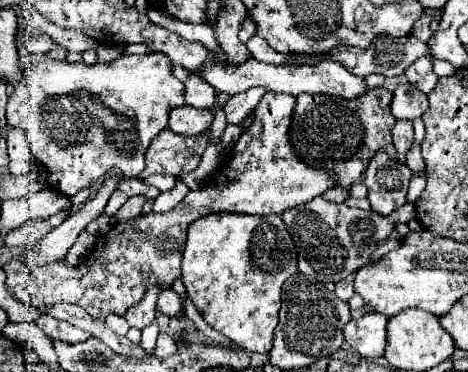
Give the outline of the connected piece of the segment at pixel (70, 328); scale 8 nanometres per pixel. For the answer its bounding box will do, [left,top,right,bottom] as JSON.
[38,315,92,343]

